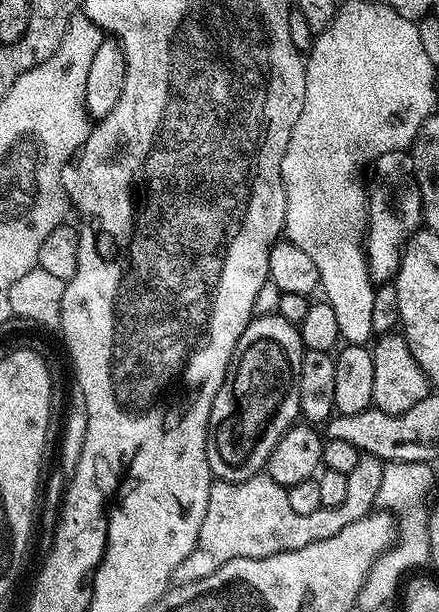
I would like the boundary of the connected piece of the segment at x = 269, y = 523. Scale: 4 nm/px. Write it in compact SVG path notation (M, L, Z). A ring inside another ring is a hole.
M360 456L357 468L353 468L355 474L347 474L351 482L351 494L346 494L341 504L326 507L309 516L293 512L287 487L278 486L266 472L237 483L216 481L209 492L209 508L205 508L205 520L201 520L197 544L193 552L189 552L189 556L177 564L174 585L184 586L205 580L205 576L213 576L217 568L234 558L264 558L337 536L345 524L353 524L353 520L361 520L361 516L376 509L377 488L381 488L383 467L384 463L377 458Z

